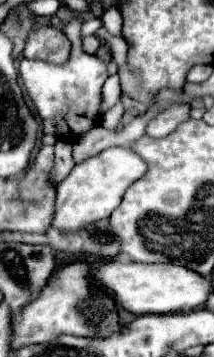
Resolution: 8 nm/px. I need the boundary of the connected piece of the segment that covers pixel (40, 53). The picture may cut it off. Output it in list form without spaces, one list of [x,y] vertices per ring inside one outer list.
[[[41,26],[29,34],[23,56],[31,60],[61,64],[69,58],[69,50],[71,50],[71,42],[59,28]]]

